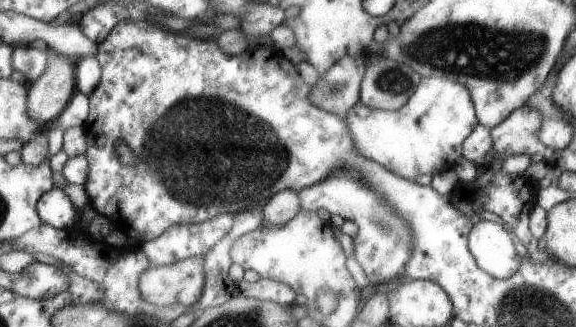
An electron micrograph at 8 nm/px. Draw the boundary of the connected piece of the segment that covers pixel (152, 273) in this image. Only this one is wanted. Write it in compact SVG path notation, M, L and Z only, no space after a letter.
M191 256L179 260L171 265L154 266L151 264L147 271L141 275L139 289L142 296L151 304L163 307L179 305L191 307L201 297L203 290L207 290L207 266L204 256Z

